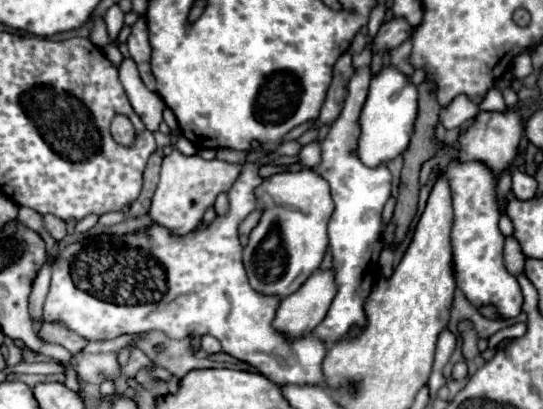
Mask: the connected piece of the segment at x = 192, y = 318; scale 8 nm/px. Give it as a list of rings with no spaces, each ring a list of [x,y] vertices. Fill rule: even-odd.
[[[246,163],[242,167],[238,179],[234,181],[234,185],[228,191],[228,199],[230,199],[228,213],[222,215],[222,217],[216,217],[206,227],[202,223],[198,223],[196,229],[190,231],[188,235],[174,235],[170,229],[166,229],[166,227],[162,227],[158,223],[152,223],[150,227],[140,229],[140,231],[130,233],[130,235],[124,235],[124,237],[120,237],[120,235],[118,237],[116,235],[94,235],[94,237],[84,237],[82,241],[74,241],[70,245],[66,245],[58,253],[58,257],[52,259],[52,283],[50,283],[50,291],[48,291],[46,303],[44,303],[44,321],[62,323],[66,329],[74,331],[76,335],[84,337],[86,341],[104,341],[104,339],[114,339],[114,337],[120,337],[120,335],[126,335],[126,333],[146,333],[146,331],[162,331],[162,333],[166,333],[172,339],[186,339],[190,335],[212,335],[212,337],[216,337],[222,343],[222,351],[224,353],[254,365],[262,375],[270,377],[274,383],[290,381],[294,385],[324,385],[324,381],[322,381],[322,357],[326,355],[326,345],[322,341],[318,341],[314,335],[306,335],[302,339],[290,341],[290,339],[282,337],[278,331],[274,331],[272,321],[274,321],[274,313],[276,313],[276,309],[280,305],[280,299],[278,297],[262,297],[260,293],[254,293],[254,289],[250,289],[250,285],[246,281],[246,271],[244,271],[244,265],[242,265],[242,245],[238,241],[238,225],[244,221],[244,217],[248,213],[252,213],[256,209],[254,189],[262,183],[262,179],[258,175],[258,169],[260,169],[258,163]]]

